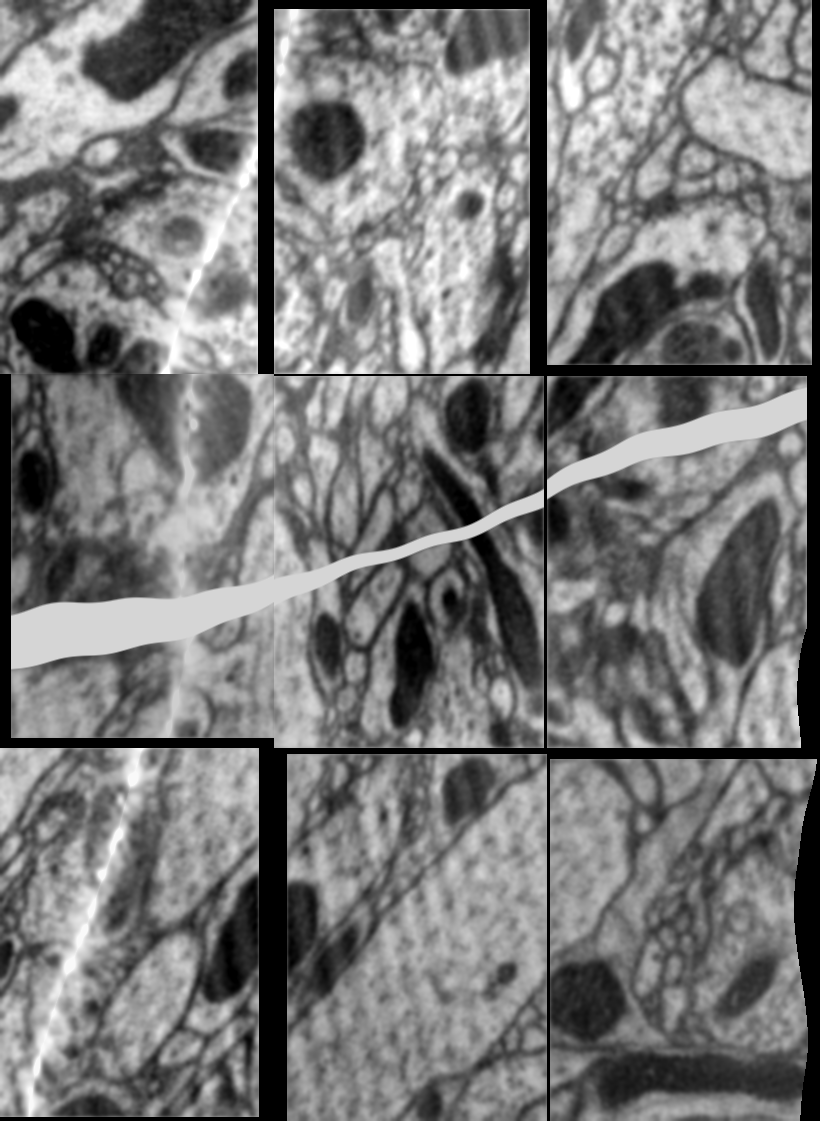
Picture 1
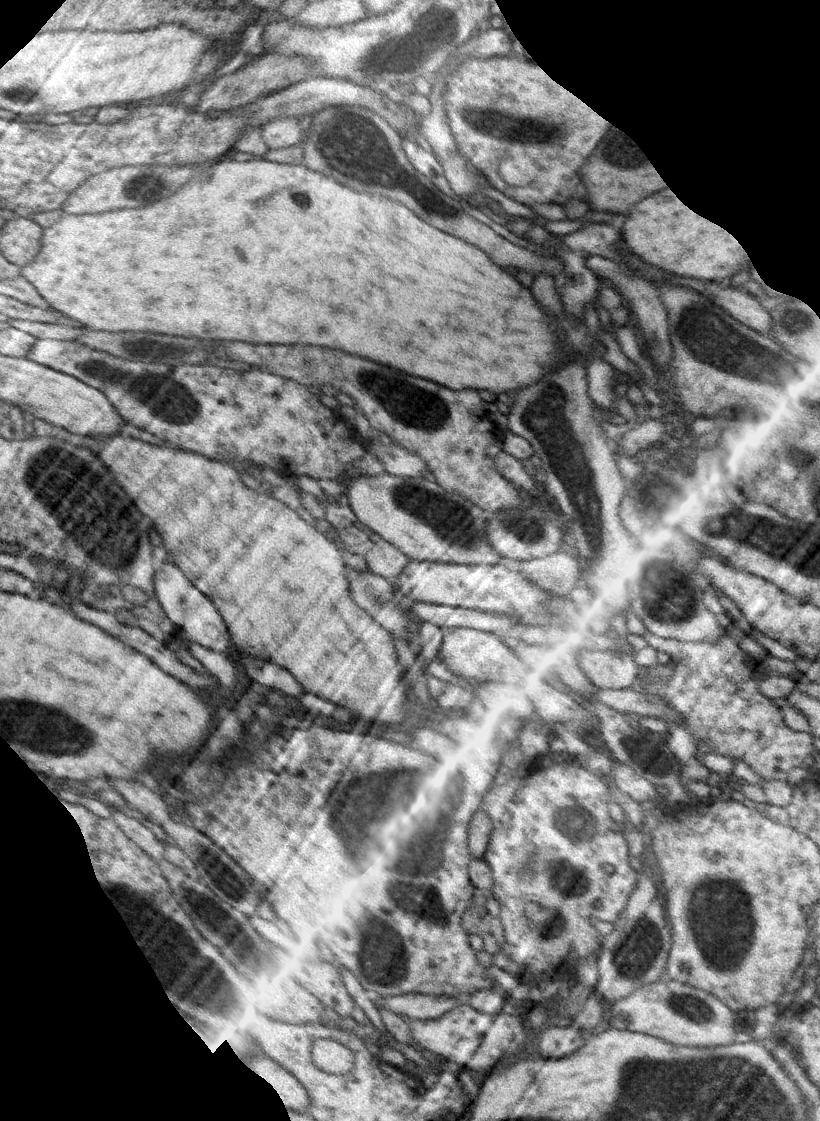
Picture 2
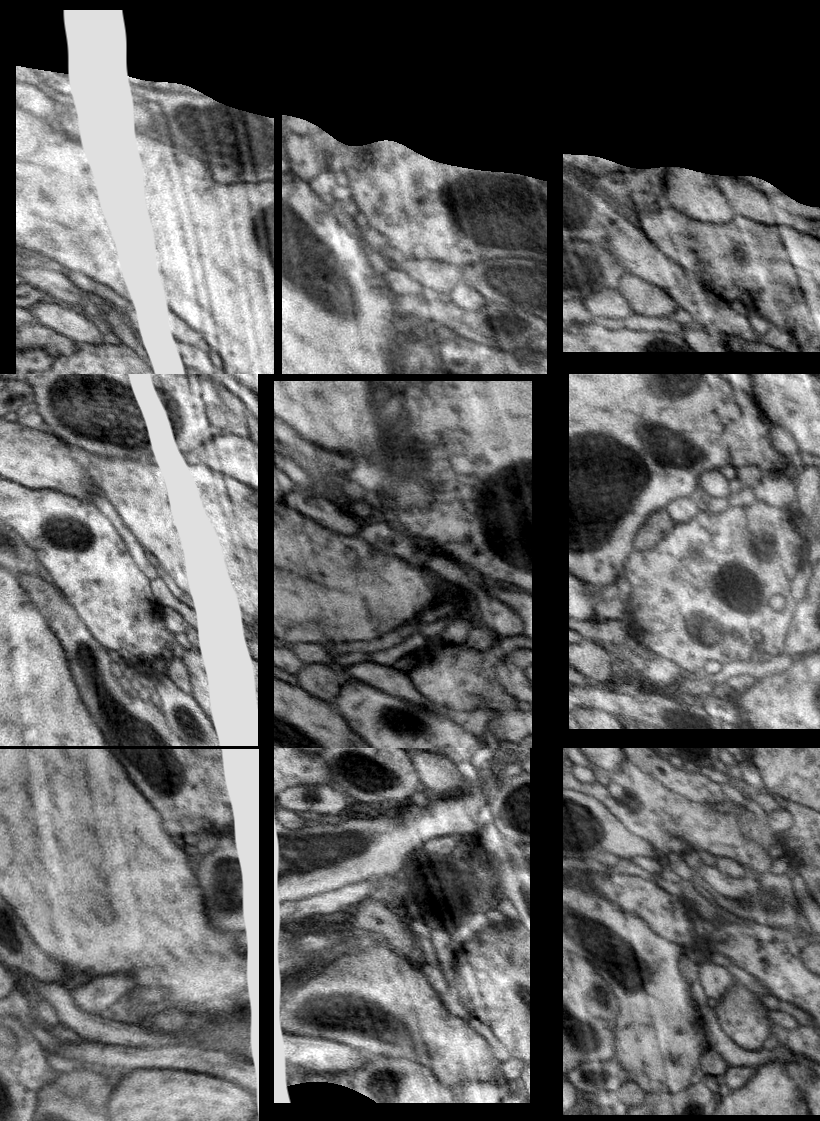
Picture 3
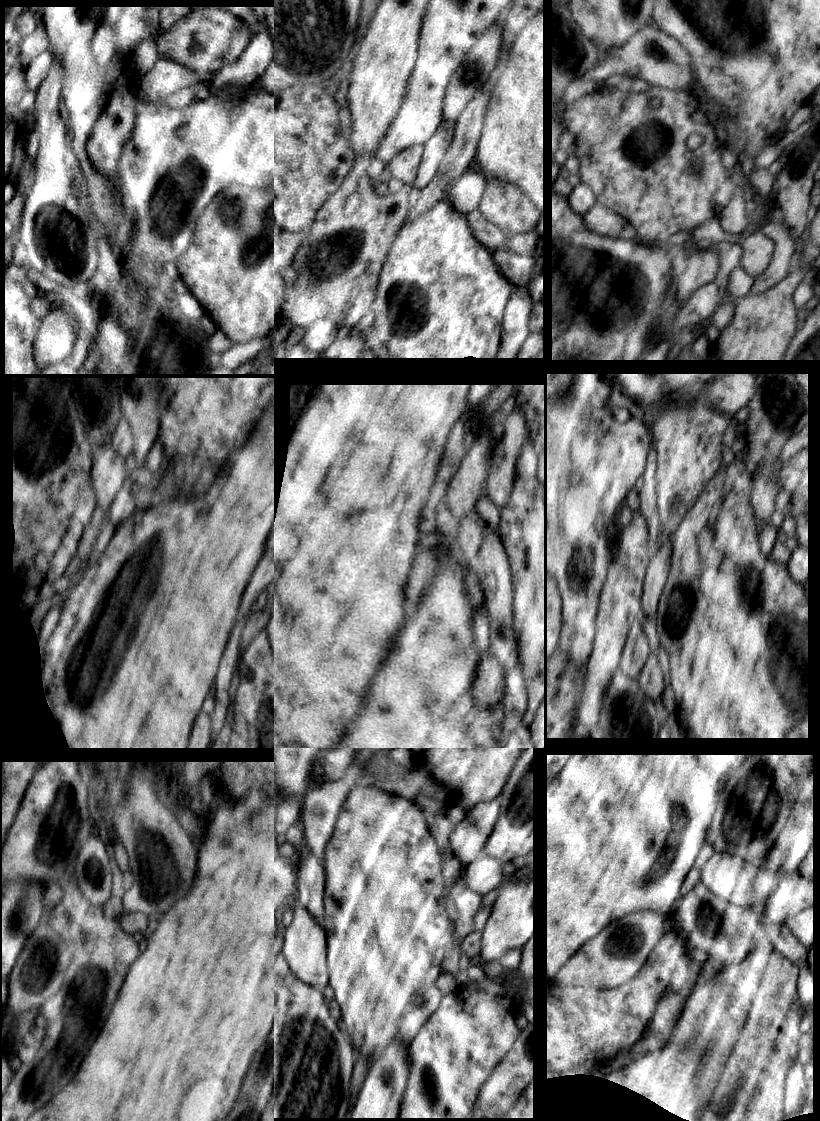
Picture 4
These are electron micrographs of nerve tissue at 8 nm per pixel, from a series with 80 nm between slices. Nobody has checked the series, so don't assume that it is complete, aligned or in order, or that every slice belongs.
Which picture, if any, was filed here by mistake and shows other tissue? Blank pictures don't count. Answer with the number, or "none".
none

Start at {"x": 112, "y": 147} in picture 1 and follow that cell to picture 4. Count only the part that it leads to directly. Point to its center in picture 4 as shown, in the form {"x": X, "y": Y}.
{"x": 729, "y": 393}

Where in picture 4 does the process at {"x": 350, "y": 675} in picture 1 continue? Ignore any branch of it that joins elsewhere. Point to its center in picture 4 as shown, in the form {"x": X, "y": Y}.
{"x": 483, "y": 877}

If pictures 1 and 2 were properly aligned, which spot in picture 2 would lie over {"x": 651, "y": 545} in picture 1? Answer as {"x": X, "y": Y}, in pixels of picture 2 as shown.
{"x": 698, "y": 424}

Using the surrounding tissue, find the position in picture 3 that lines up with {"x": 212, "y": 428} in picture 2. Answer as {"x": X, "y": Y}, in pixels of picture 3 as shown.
{"x": 107, "y": 551}

